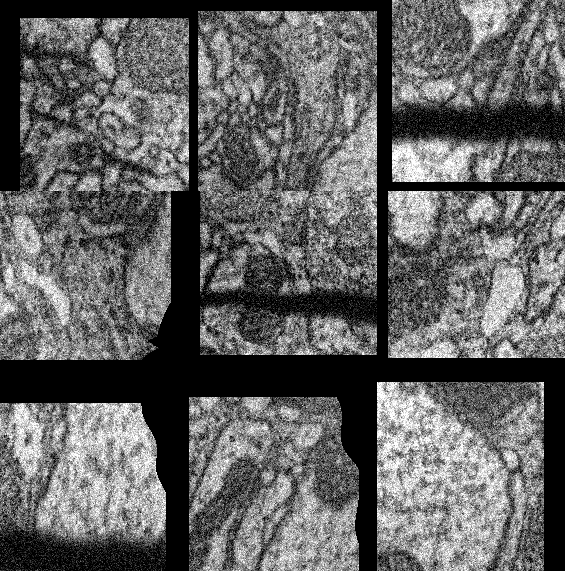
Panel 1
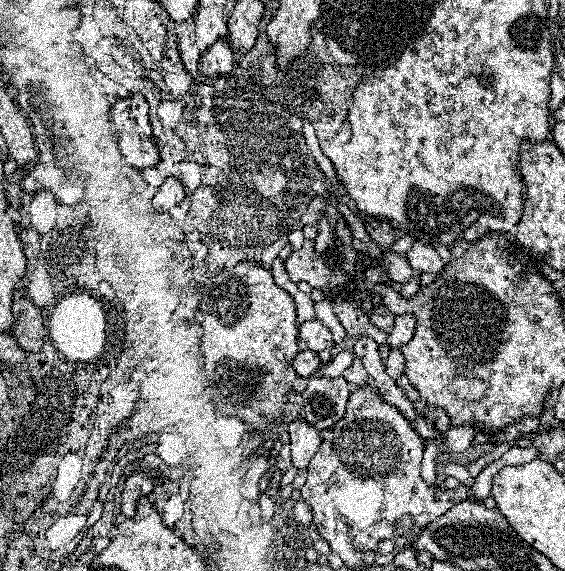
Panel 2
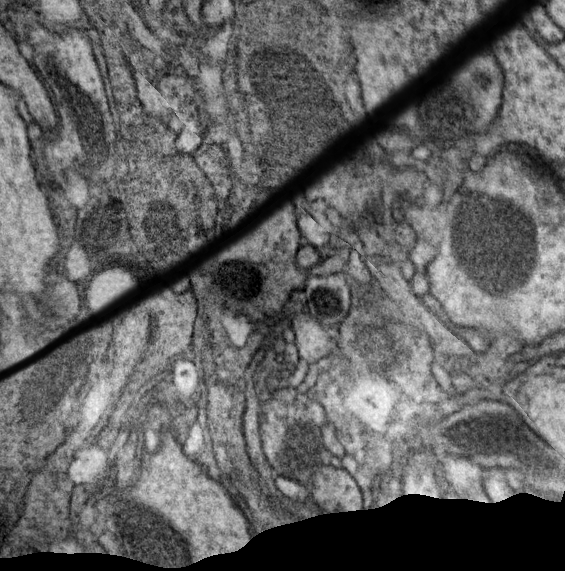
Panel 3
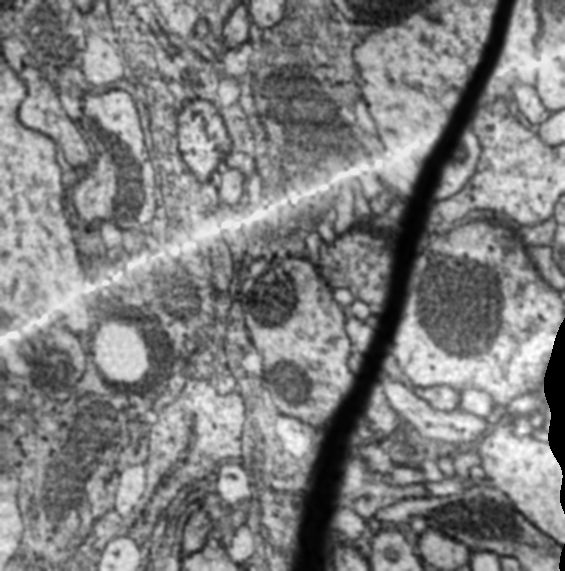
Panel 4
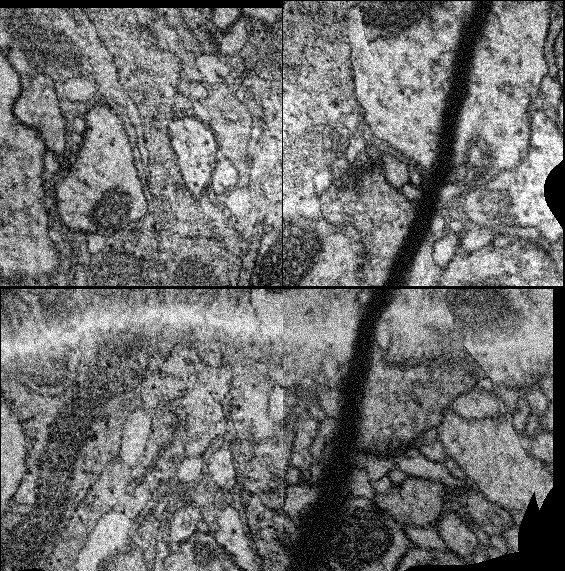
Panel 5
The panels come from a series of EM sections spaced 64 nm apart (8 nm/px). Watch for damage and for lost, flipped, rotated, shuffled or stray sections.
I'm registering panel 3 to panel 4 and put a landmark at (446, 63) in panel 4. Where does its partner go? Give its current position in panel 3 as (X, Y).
(435, 45)

